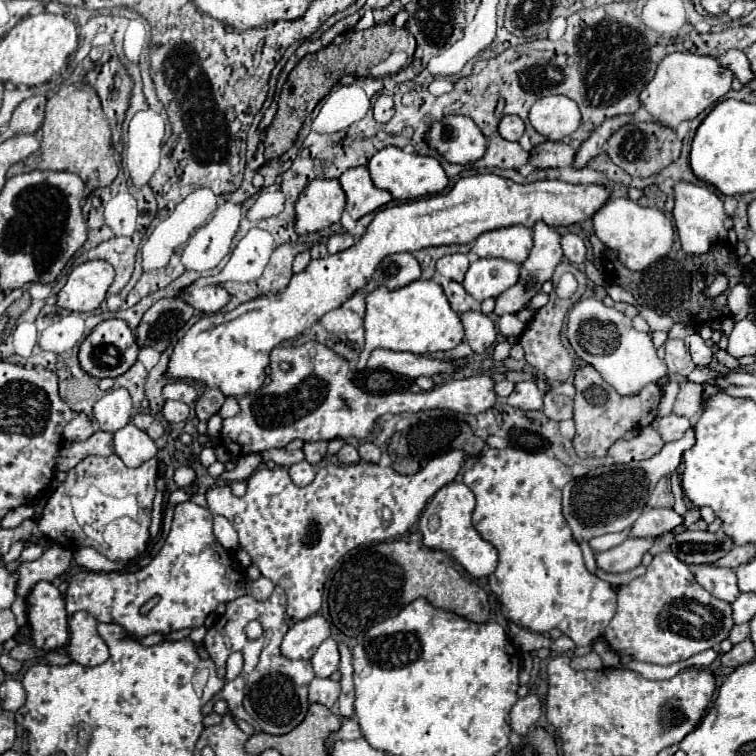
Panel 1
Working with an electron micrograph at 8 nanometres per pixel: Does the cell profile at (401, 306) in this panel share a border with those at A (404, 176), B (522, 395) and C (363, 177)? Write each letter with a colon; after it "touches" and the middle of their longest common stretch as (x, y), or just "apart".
A: apart
B: apart
C: apart

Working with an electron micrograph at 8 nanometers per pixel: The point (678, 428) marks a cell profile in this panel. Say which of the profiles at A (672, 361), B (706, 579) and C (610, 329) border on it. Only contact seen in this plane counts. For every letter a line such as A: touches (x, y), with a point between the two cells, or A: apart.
A: apart
B: apart
C: apart

